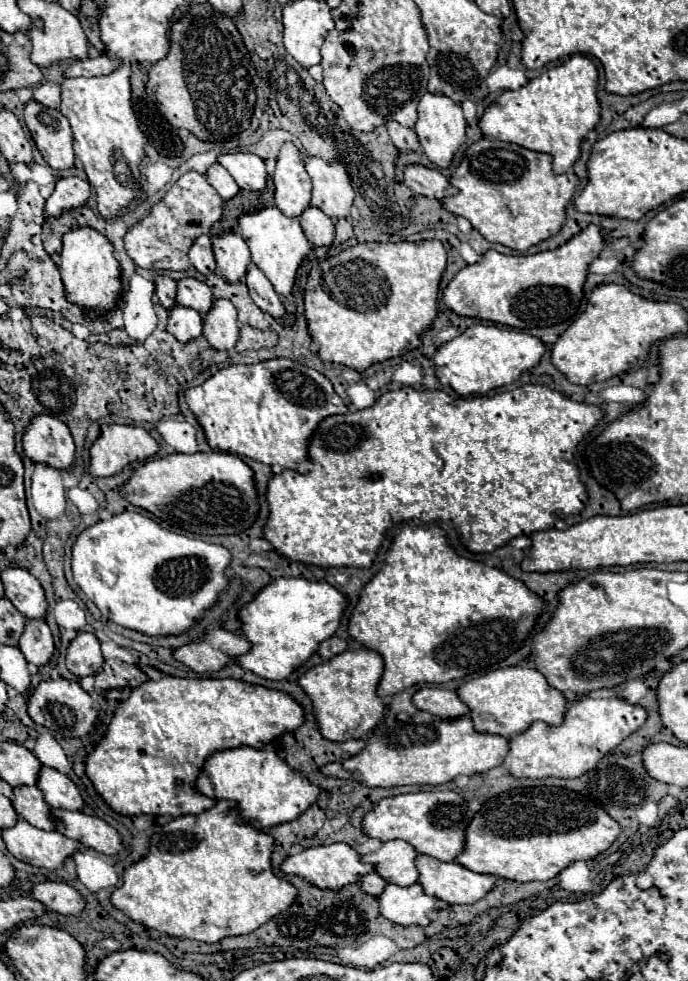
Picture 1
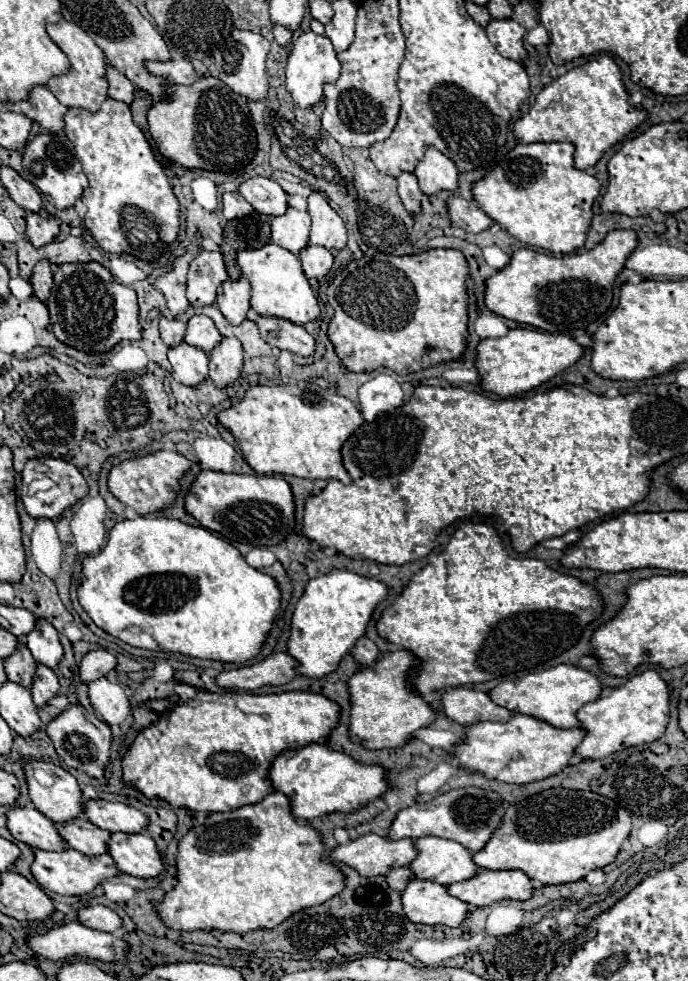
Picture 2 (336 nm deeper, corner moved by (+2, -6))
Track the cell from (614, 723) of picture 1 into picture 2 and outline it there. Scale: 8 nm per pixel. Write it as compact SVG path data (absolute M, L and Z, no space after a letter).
M649 669L631 677L623 687L587 703L577 711L579 727L585 731L585 739L575 747L575 755L583 759L601 759L615 751L659 739L669 721L669 695L669 685Z

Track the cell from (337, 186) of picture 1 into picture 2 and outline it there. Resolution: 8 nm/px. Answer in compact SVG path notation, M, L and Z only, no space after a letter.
M313 191L309 195L309 213L313 219L311 225L311 243L321 245L329 251L339 251L347 245L347 229L337 211L327 203L323 193Z

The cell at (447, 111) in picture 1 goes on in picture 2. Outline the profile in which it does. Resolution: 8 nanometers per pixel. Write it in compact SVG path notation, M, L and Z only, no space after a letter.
M427 147L423 159L415 167L415 175L419 179L419 187L425 195L435 195L437 191L455 191L457 189L457 165L437 151L435 147Z

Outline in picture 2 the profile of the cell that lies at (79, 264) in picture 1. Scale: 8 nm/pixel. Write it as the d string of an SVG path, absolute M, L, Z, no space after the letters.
M97 261L91 263L65 263L53 271L53 291L45 301L51 313L51 327L59 341L75 349L97 353L109 351L119 341L139 341L139 305L131 287L115 283L111 273Z

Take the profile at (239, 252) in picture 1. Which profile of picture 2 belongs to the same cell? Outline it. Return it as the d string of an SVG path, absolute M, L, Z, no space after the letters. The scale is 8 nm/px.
M241 275L237 281L227 279L217 289L215 305L221 309L221 313L231 325L239 325L249 311L249 297L251 297L249 281L245 279L245 275Z

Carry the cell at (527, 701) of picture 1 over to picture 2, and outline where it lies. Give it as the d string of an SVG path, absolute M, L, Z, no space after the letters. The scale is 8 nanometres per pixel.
M555 665L551 669L543 669L537 673L527 673L523 677L503 681L495 689L489 691L489 697L493 703L523 715L533 715L535 719L541 719L557 729L573 729L579 727L579 721L575 719L575 713L589 701L595 701L601 693L601 683L595 675L591 675L585 669L573 667L573 665Z

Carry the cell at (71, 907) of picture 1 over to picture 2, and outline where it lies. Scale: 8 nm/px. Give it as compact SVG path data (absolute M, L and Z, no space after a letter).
M91 905L91 907L79 909L77 919L89 929L97 929L97 931L105 931L105 933L113 933L121 927L119 915L103 905Z

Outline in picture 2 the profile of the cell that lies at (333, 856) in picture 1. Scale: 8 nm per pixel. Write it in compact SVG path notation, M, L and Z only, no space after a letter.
M375 833L363 835L355 841L339 845L331 851L331 861L353 867L359 875L377 877L387 875L391 869L409 865L415 859L413 839L389 841Z

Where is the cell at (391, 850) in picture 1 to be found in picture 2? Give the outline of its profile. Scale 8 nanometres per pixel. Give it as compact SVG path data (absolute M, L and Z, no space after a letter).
M421 837L417 843L417 859L409 865L415 879L433 879L441 885L465 881L477 873L477 865L471 861L471 853L449 839Z

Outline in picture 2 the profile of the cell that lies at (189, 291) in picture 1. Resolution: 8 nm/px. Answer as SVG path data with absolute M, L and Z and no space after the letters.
M193 315L187 323L185 341L203 351L211 351L221 341L221 335L207 315Z

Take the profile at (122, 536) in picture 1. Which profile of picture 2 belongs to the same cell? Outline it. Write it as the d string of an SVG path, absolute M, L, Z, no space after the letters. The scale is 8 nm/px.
M143 515L137 517L133 521L119 521L111 533L109 539L105 543L105 547L97 553L97 555L87 555L83 559L83 583L77 589L77 597L81 607L87 611L87 615L93 619L93 623L97 627L101 627L103 631L107 631L109 635L121 639L127 645L133 647L141 647L141 649L153 649L153 651L175 651L175 653L183 653L183 655L191 655L191 657L199 657L199 659L215 659L215 661L223 661L223 663L241 663L247 661L251 657L255 657L279 613L279 587L277 581L257 569L253 569L243 557L241 553L227 541L219 539L217 535L209 533L203 527L193 527L187 523L181 523L177 519L169 519L169 517L161 517L161 515Z

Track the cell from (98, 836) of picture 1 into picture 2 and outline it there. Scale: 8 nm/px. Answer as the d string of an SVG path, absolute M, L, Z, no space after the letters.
M111 833L109 855L113 857L121 873L133 877L157 877L163 869L155 841L145 833Z

